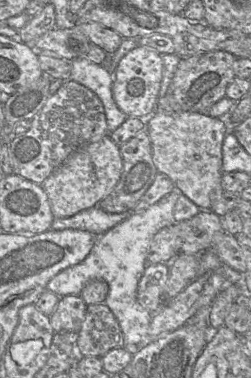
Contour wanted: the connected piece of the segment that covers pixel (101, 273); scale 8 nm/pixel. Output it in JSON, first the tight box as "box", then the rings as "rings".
{"box":[46,186,181,345],"rings":[[[175,186],[169,194],[158,202],[143,210],[131,213],[128,218],[97,236],[97,240],[87,257],[80,263],[60,271],[47,283],[46,288],[59,297],[80,295],[89,281],[105,281],[109,290],[104,304],[116,317],[125,343],[135,345],[146,343],[152,314],[137,300],[138,283],[148,264],[147,252],[154,235],[163,227],[176,223],[174,206],[180,194],[181,191]]]}

